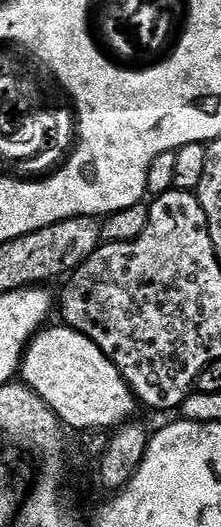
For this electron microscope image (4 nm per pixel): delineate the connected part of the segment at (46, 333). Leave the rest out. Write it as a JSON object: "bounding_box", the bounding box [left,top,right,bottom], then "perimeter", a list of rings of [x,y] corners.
{"bounding_box":[21,325,137,433],"perimeter":[[[66,325],[51,326],[44,326],[28,343],[21,364],[22,382],[33,388],[37,397],[41,397],[41,401],[45,401],[45,405],[55,411],[60,423],[68,428],[76,427],[76,432],[82,433],[94,427],[114,429],[128,422],[134,416],[131,414],[137,408],[137,400],[131,392],[131,386],[121,377],[117,365],[113,365],[113,361],[109,361],[109,357],[105,357],[105,353],[101,353],[101,349],[97,349],[97,345],[93,345],[93,341],[89,341],[89,337],[79,331]]]}

